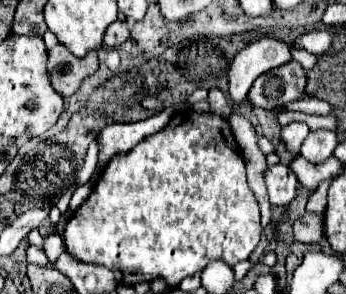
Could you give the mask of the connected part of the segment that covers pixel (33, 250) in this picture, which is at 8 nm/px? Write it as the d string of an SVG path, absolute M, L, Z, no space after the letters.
M28 244L26 258L28 258L28 262L32 262L32 264L40 264L40 266L48 266L48 264L50 264L48 258L46 258L46 254L44 254L44 250L38 248L38 246L34 246L34 244Z

